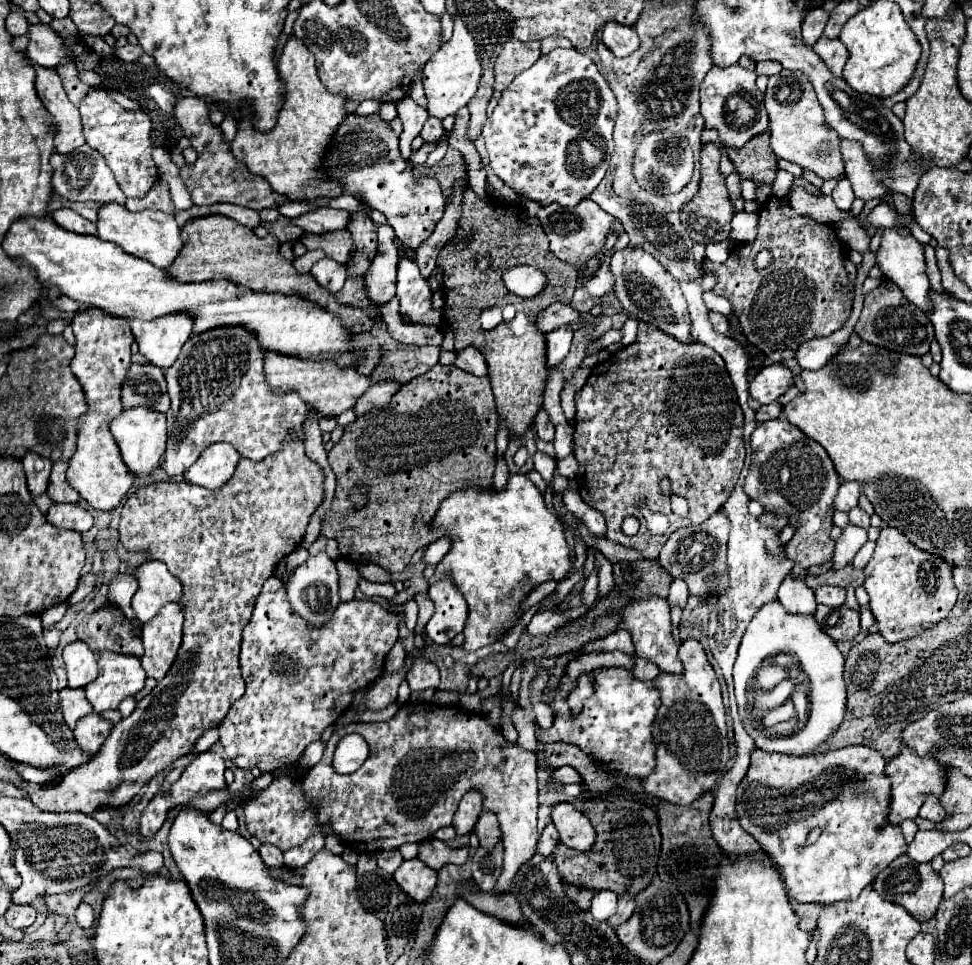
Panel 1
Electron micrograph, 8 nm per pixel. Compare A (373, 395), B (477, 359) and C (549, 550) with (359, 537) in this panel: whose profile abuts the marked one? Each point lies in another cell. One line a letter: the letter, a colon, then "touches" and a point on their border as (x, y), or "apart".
A: touches (381, 406)
B: touches (468, 372)
C: touches (447, 497)

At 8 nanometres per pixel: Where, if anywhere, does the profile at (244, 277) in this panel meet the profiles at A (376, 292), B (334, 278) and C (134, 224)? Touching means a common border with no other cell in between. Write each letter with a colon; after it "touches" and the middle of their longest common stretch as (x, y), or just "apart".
A: apart
B: touches (320, 284)
C: touches (180, 250)

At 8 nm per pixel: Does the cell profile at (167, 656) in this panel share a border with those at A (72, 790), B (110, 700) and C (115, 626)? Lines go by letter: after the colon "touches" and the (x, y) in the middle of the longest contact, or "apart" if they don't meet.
A: touches (179, 647)
B: touches (143, 667)
C: touches (143, 647)

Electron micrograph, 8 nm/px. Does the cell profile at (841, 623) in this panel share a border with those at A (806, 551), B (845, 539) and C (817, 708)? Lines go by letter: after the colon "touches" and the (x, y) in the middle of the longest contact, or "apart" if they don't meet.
A: apart
B: apart
C: touches (822, 630)

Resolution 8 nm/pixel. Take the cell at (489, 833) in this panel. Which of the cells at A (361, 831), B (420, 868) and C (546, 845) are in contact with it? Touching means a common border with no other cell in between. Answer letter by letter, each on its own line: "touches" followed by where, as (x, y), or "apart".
A: touches (497, 822)
B: apart
C: apart

